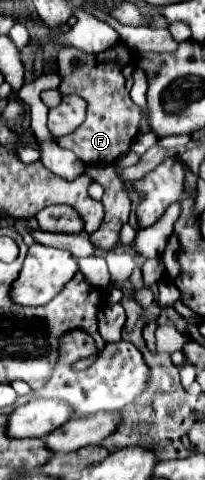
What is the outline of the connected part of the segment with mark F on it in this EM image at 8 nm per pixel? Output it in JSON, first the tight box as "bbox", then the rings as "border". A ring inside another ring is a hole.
{"bbox":[52,41,142,165],"border":[[[116,41],[110,49],[102,53],[84,53],[80,51],[80,65],[78,49],[60,49],[58,51],[58,75],[62,77],[60,91],[62,93],[76,93],[87,103],[86,121],[66,137],[52,137],[56,145],[74,151],[74,155],[84,165],[96,163],[112,163],[118,155],[124,155],[138,135],[138,125],[142,121],[142,109],[130,99],[130,85],[132,85],[132,71],[134,71],[134,57],[136,53],[124,43]]]}

